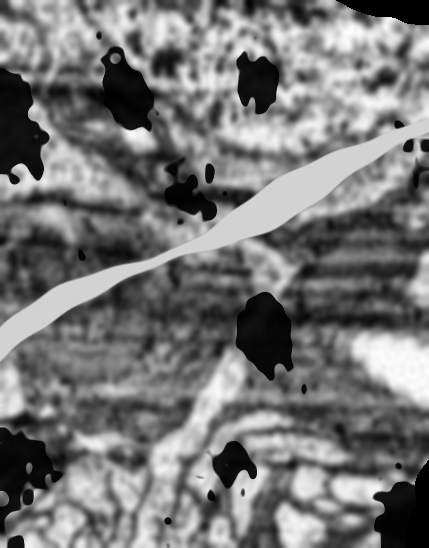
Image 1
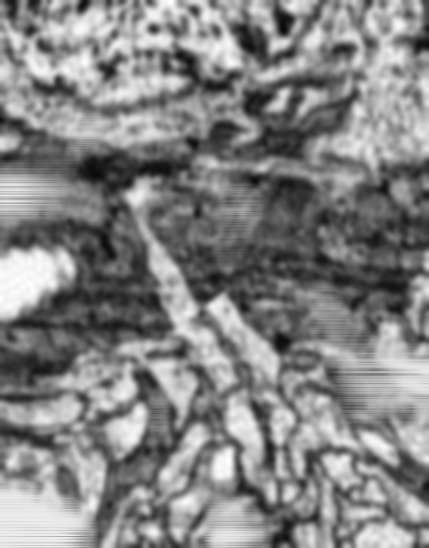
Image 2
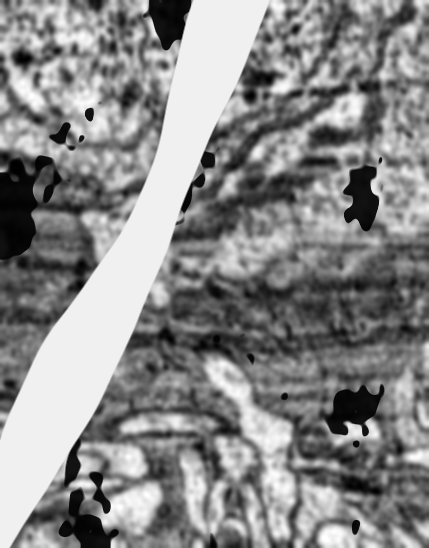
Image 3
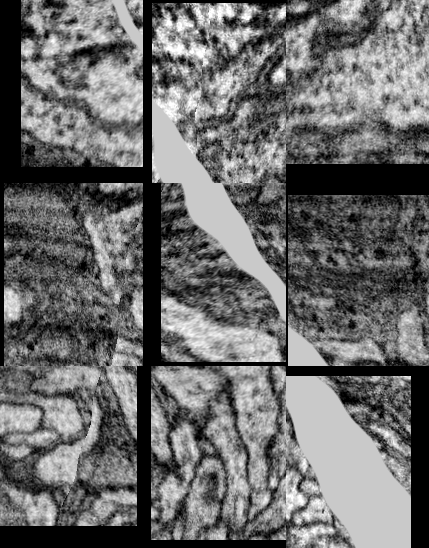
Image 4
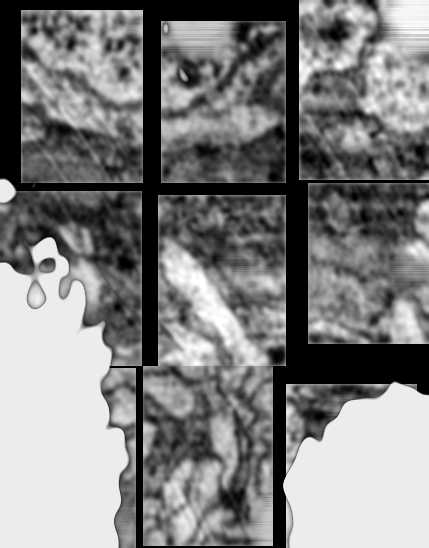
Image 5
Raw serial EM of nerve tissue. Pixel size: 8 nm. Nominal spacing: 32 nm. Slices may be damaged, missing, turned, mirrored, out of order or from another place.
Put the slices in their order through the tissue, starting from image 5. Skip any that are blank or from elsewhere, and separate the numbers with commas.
5, 2, 1, 4, 3

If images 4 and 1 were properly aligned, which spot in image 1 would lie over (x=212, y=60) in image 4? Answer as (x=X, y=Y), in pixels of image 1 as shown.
(x=218, y=126)

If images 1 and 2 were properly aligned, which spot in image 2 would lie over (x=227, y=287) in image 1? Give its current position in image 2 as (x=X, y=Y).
(x=184, y=224)

